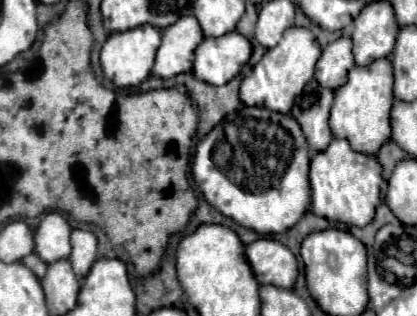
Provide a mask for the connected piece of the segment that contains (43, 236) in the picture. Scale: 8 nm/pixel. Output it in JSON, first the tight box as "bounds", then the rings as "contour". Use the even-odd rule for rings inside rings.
{"bounds":[34,212,72,264],"contour":[[[58,212],[46,214],[34,232],[34,242],[36,242],[34,252],[46,264],[56,262],[58,258],[68,258],[70,256],[70,230],[72,230],[70,224]]]}

